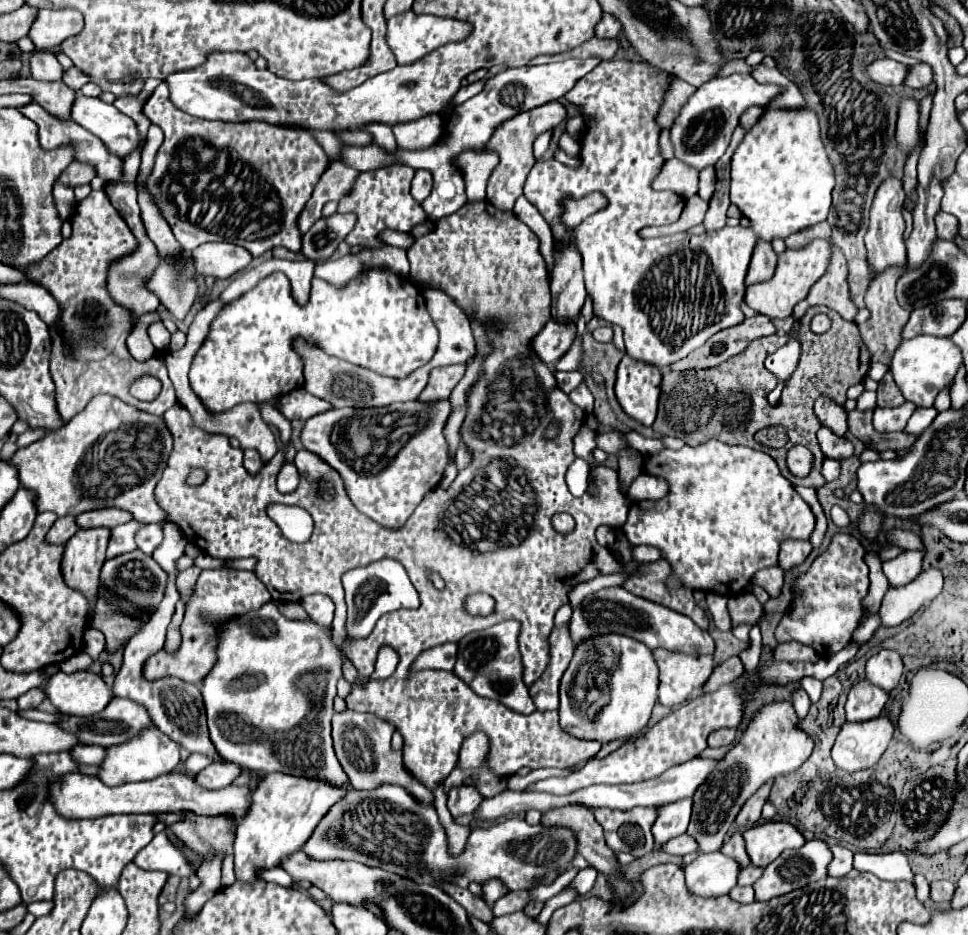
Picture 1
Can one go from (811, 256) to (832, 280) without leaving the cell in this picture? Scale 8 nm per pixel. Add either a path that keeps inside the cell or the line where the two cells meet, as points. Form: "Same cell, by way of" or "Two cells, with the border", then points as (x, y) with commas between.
Two cells, with the border (791, 316), (795, 305), (807, 297), (811, 287), (826, 273), (832, 245)

